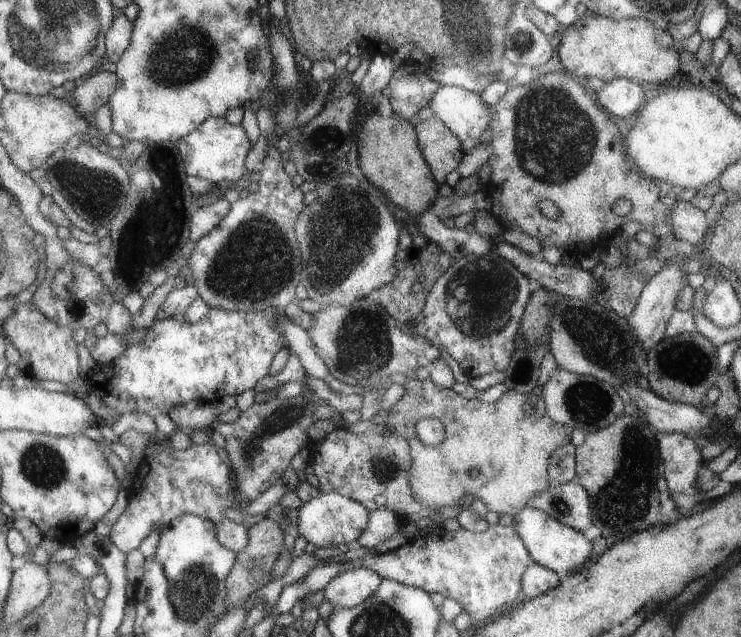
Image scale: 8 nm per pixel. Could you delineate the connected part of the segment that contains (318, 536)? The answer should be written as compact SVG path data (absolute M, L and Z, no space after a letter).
M320 492L315 498L304 502L298 509L296 526L300 536L318 548L347 544L359 540L370 523L371 510L356 500L339 493Z

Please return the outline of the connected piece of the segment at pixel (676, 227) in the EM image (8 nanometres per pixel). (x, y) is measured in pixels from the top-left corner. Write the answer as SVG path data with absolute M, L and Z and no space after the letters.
M679 201L673 204L670 217L675 240L685 240L693 245L702 244L706 240L710 226L704 212L694 207L693 202Z

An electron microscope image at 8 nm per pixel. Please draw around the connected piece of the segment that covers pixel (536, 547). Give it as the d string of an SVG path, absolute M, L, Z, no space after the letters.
M524 506L512 516L513 528L523 541L531 562L560 574L571 573L585 564L591 552L591 542L587 542L582 532L575 532L554 518L543 514L537 508Z

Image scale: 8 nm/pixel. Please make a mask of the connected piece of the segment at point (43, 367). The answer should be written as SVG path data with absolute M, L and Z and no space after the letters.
M33 302L21 304L13 315L1 325L9 343L19 350L21 358L25 358L31 366L33 378L54 380L69 384L79 377L79 352L77 342L73 339L73 328L62 326L55 320L49 320Z

